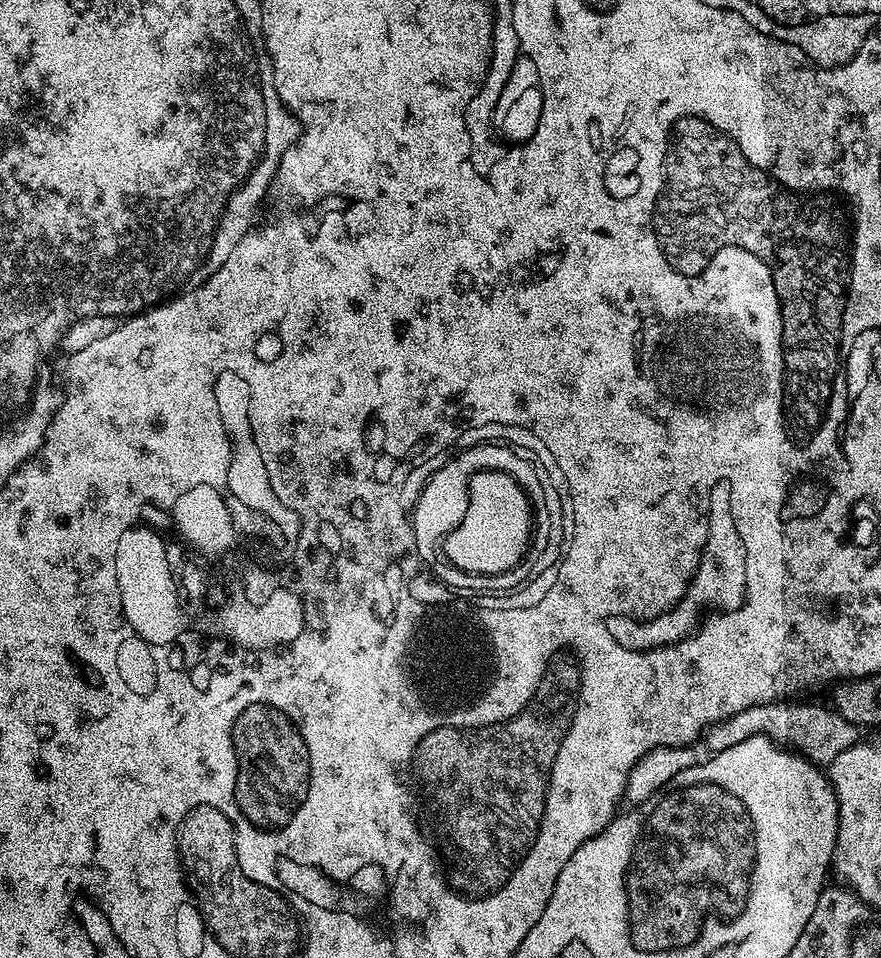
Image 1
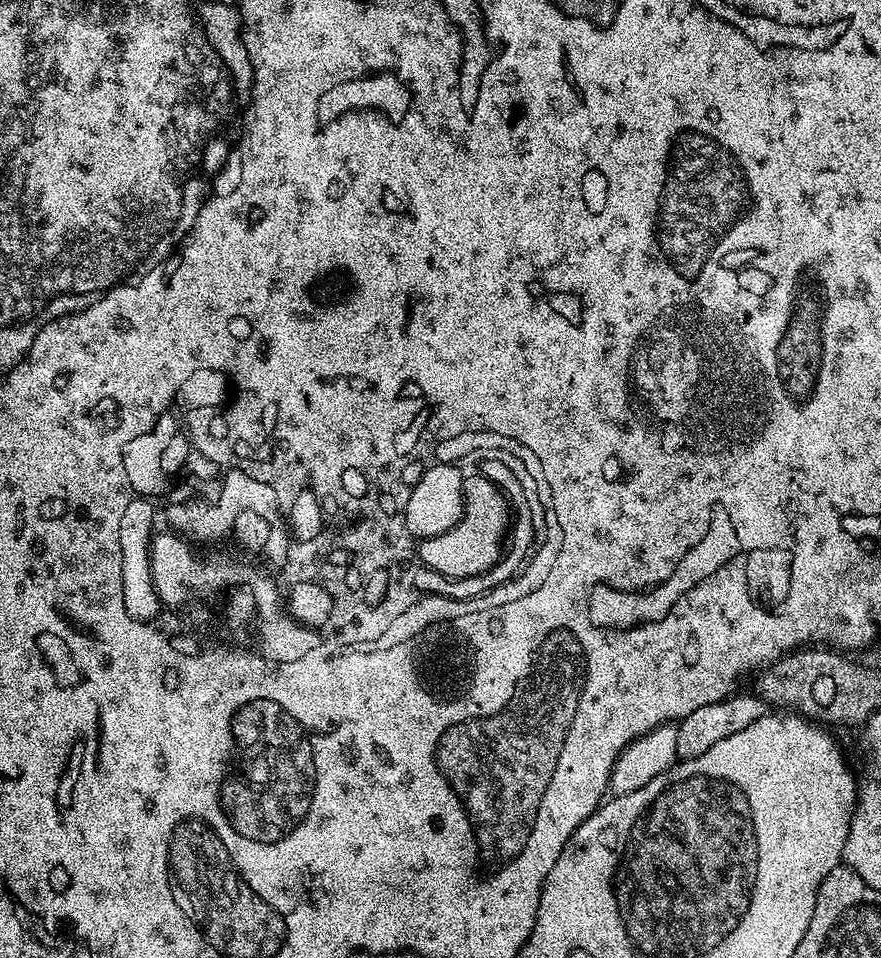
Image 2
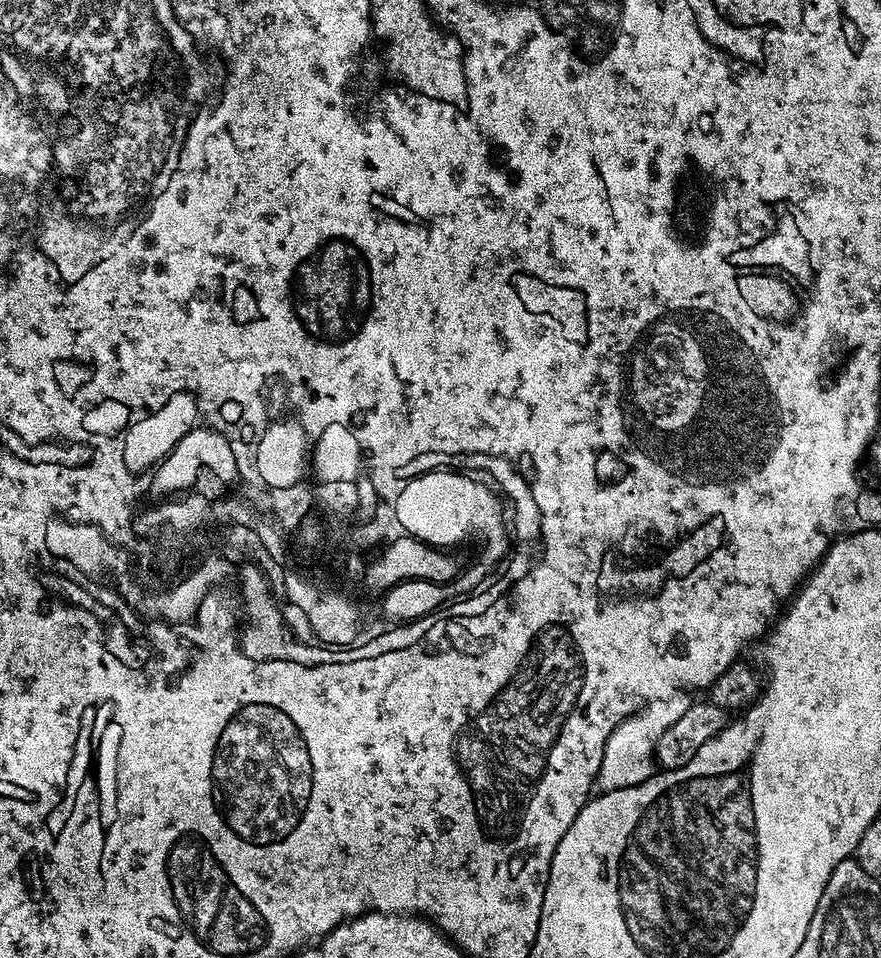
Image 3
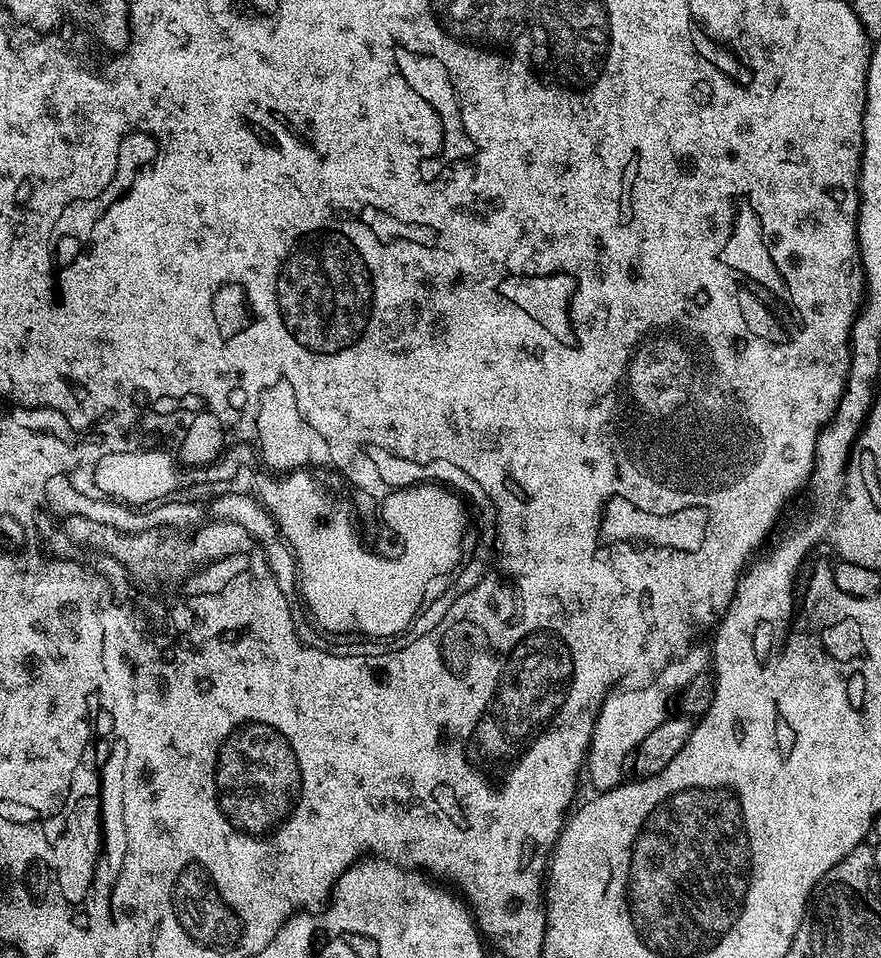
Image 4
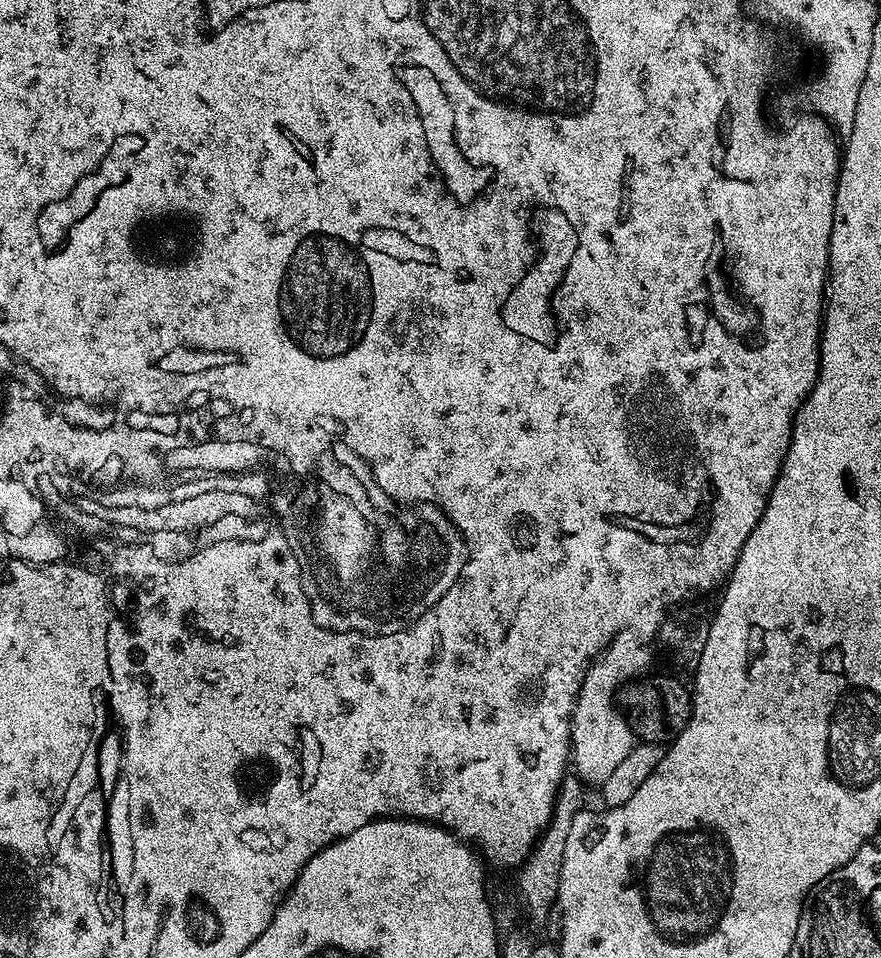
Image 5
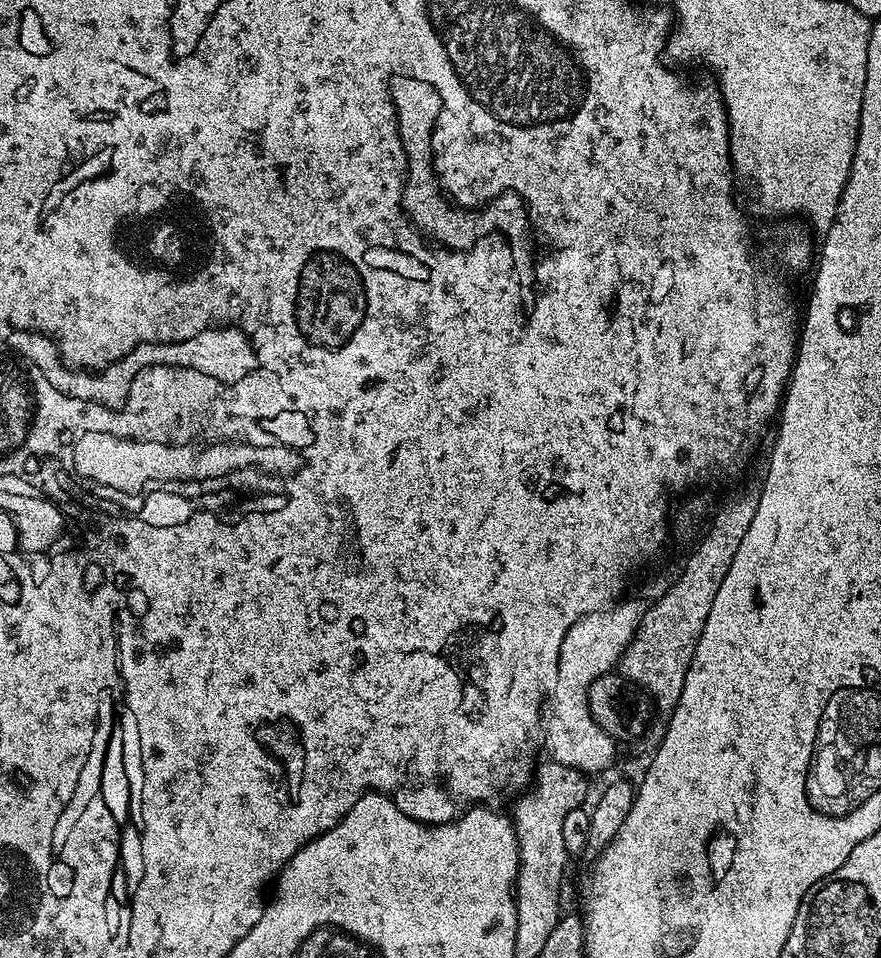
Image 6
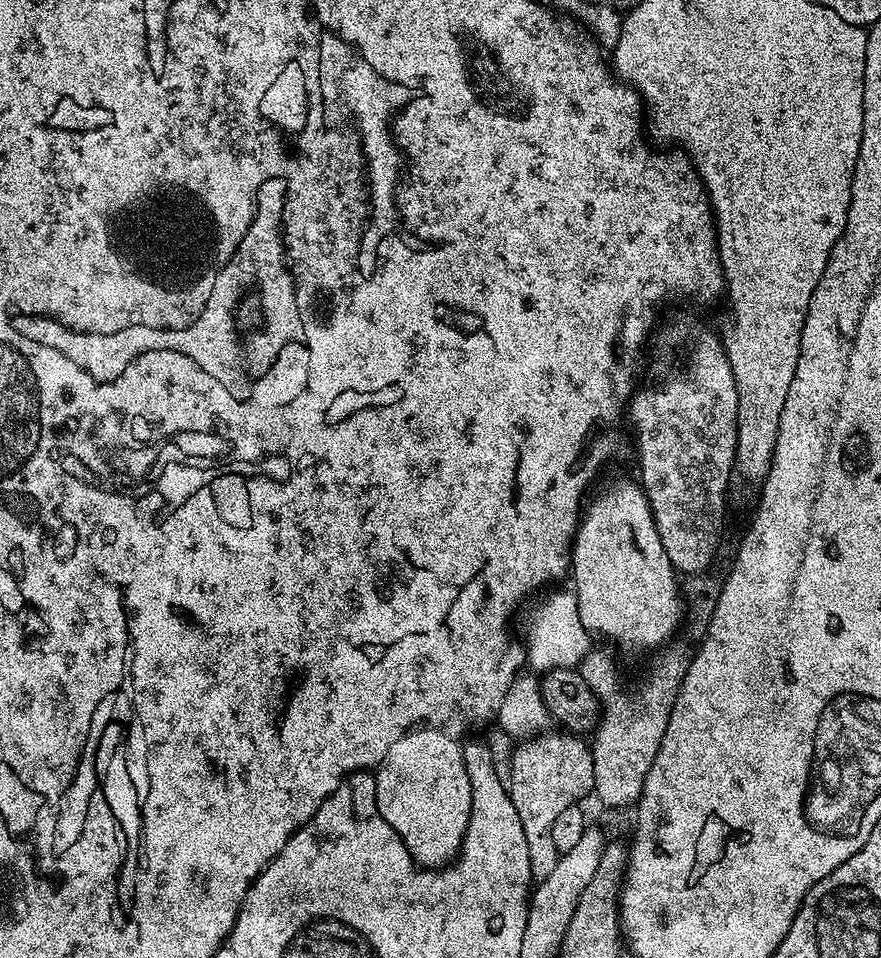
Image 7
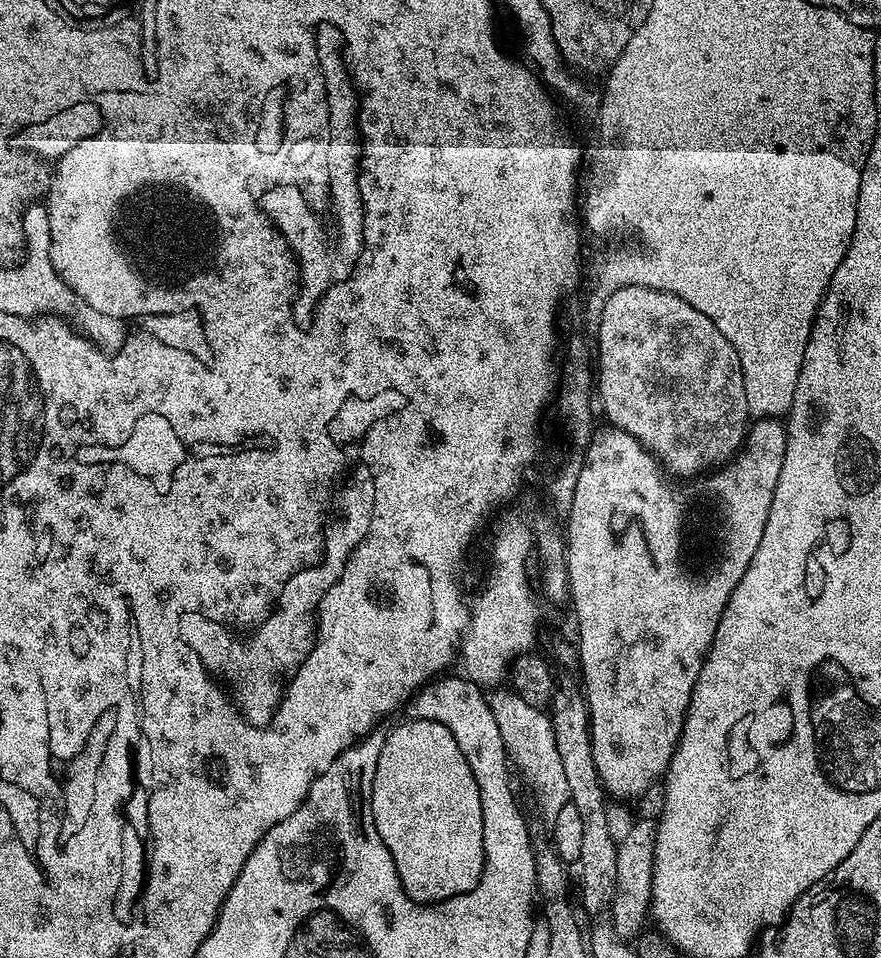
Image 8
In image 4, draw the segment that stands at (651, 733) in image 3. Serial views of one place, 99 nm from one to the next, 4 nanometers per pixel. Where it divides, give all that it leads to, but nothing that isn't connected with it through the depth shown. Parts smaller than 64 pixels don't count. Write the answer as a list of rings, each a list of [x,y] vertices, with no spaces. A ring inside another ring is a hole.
[[[689,647],[683,656],[671,660],[665,668],[651,677],[650,682],[641,683],[640,688],[624,688],[608,693],[602,703],[600,712],[594,722],[592,741],[585,757],[585,771],[596,788],[595,791],[608,791],[619,787],[623,781],[622,774],[626,772],[627,764],[634,749],[664,720],[669,719],[668,699],[675,697],[680,689],[685,688],[693,678],[706,671],[710,664],[710,652],[707,647]]]

